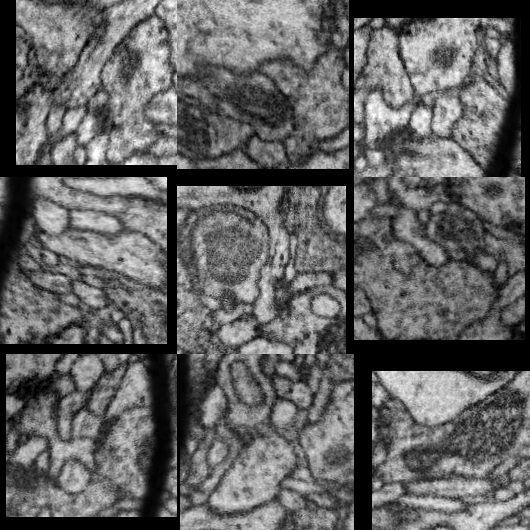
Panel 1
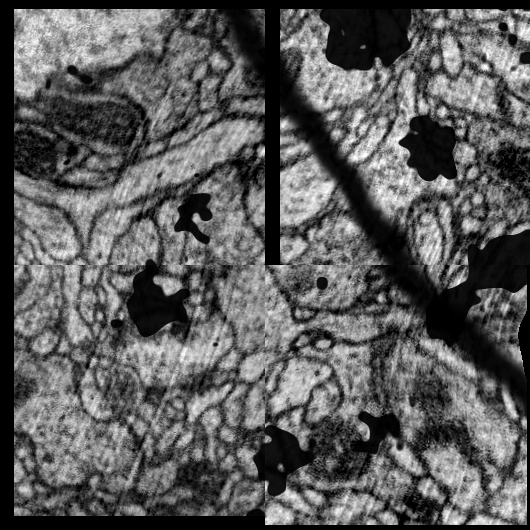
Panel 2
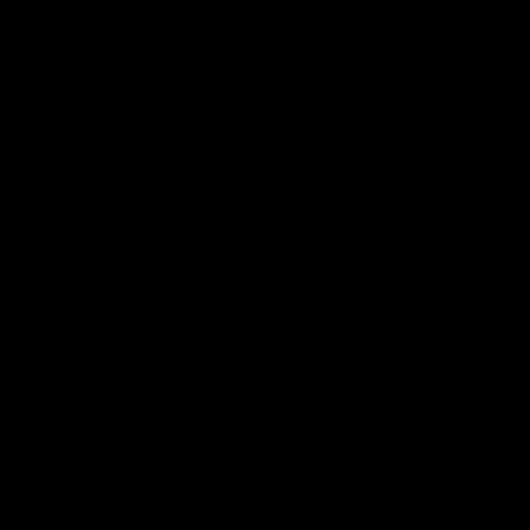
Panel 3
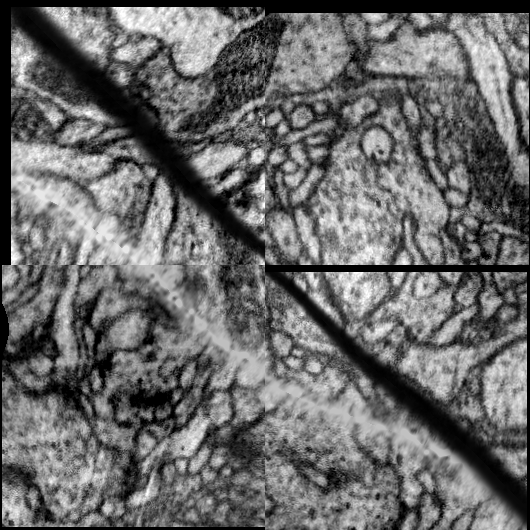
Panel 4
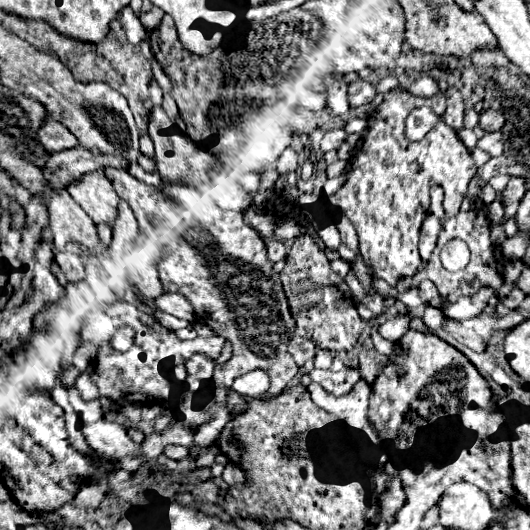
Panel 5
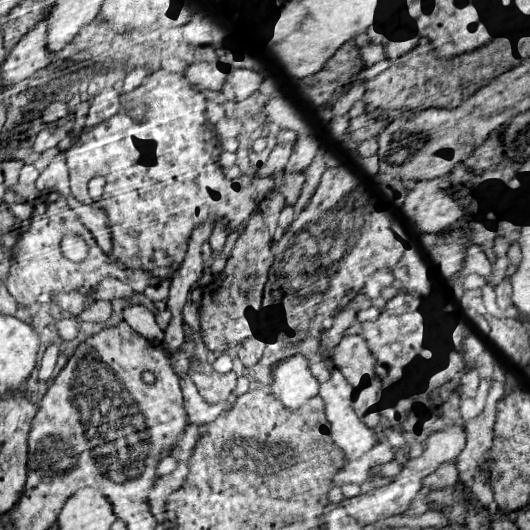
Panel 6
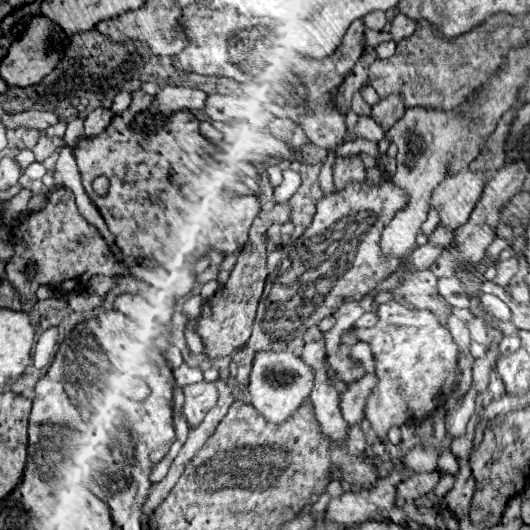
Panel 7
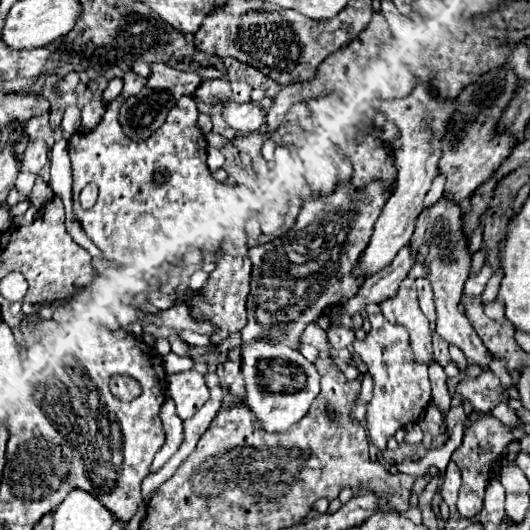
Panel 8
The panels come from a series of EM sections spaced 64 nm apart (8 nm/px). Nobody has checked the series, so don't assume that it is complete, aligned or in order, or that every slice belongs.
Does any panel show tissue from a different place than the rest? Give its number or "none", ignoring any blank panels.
none

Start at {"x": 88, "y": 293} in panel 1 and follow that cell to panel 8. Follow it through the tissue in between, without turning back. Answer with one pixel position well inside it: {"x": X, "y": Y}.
{"x": 33, "y": 159}

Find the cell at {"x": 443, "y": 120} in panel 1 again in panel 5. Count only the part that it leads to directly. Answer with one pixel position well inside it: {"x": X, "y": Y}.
{"x": 276, "y": 249}

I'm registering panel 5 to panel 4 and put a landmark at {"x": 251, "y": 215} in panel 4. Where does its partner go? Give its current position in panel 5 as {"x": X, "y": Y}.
{"x": 285, "y": 216}

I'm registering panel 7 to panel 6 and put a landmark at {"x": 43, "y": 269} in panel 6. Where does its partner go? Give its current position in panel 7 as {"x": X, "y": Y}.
{"x": 46, "y": 260}

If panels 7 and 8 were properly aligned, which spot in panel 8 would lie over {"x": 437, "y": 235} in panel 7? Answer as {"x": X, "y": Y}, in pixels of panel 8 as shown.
{"x": 430, "y": 226}

